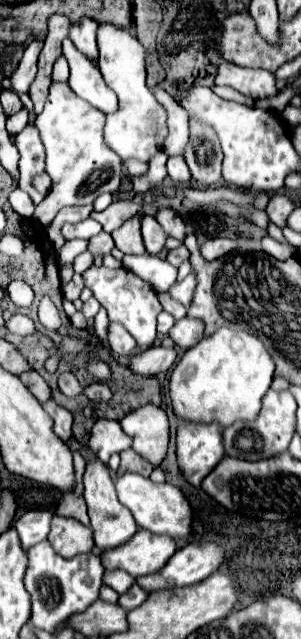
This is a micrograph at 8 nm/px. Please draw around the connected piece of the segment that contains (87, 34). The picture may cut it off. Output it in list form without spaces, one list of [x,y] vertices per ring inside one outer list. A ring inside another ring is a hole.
[[[82,17],[70,27],[70,39],[74,45],[92,61],[98,59],[98,47],[96,47],[96,27],[98,23],[90,17]]]

